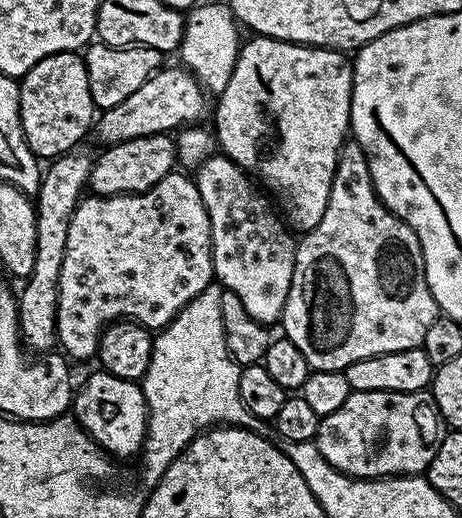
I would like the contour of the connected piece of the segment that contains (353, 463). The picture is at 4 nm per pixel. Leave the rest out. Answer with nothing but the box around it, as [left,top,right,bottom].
[315,390,443,480]

